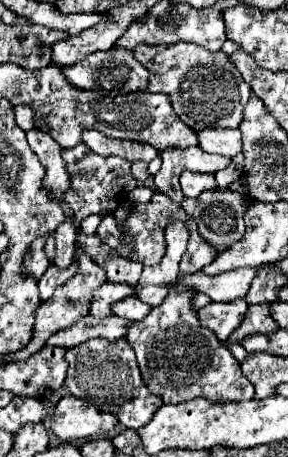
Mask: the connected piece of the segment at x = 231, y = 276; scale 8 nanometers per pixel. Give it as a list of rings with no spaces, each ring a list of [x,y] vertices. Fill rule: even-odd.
[[[259,267],[251,269],[235,269],[235,271],[227,271],[227,273],[219,273],[219,275],[205,275],[203,271],[193,273],[193,275],[179,275],[177,283],[173,285],[173,289],[187,289],[187,287],[195,287],[197,291],[205,293],[211,297],[211,301],[223,301],[223,303],[231,303],[237,297],[245,297],[249,291],[249,285],[253,281],[253,277],[259,273]]]

